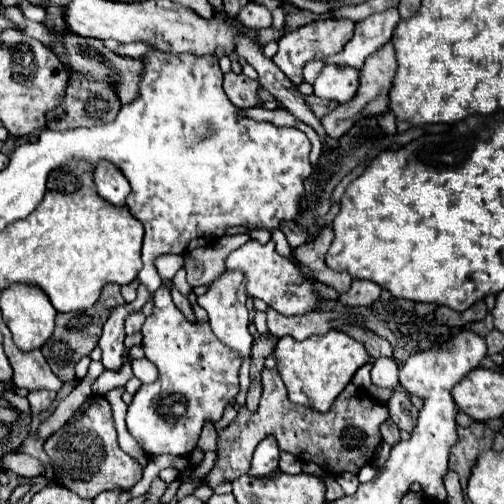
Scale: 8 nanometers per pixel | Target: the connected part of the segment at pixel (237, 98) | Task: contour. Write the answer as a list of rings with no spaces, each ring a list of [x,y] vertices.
[[[227,72],[225,74],[225,82],[223,82],[225,94],[229,96],[229,100],[237,106],[237,108],[253,108],[259,104],[259,82],[251,80],[243,74],[235,74],[235,72]]]

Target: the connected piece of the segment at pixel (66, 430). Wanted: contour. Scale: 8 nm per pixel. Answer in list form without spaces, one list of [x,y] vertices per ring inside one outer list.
[[[91,396],[73,422],[53,432],[53,436],[45,442],[45,452],[51,458],[55,476],[61,480],[59,484],[83,498],[95,498],[97,494],[115,488],[129,490],[141,480],[143,474],[141,464],[119,448],[113,412],[103,396]]]

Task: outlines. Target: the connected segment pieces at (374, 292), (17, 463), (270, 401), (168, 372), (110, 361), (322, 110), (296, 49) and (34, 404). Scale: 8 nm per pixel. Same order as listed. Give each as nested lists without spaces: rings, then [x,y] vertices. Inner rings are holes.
[[[353,280],[353,286],[345,296],[339,296],[339,300],[345,306],[369,306],[373,304],[381,294],[381,286],[369,280]]]
[[[23,452],[7,454],[5,456],[5,468],[13,470],[19,476],[25,476],[25,478],[35,478],[35,476],[41,476],[45,472],[45,466],[37,458],[23,454]]]
[[[275,368],[263,370],[261,382],[263,382],[263,394],[257,412],[249,412],[247,406],[241,406],[237,418],[229,424],[229,428],[219,432],[217,452],[221,458],[219,464],[215,464],[215,468],[207,476],[211,488],[221,484],[223,480],[233,482],[235,478],[247,474],[255,446],[265,436],[269,436],[269,432],[277,436],[279,450],[289,452],[299,460],[315,462],[327,474],[333,476],[339,476],[343,472],[357,474],[363,464],[369,464],[369,460],[375,454],[375,448],[381,444],[379,426],[389,418],[387,406],[383,402],[377,402],[365,390],[347,384],[347,388],[337,396],[329,412],[317,412],[315,408],[299,406],[287,400],[285,386]]]
[[[165,286],[153,294],[153,312],[147,316],[141,334],[145,358],[159,368],[159,378],[153,384],[143,384],[133,396],[127,428],[149,456],[185,456],[195,450],[203,424],[219,421],[225,406],[235,400],[241,356],[221,344],[209,324],[187,322]]]
[[[140,284],[137,290],[137,298],[135,301],[125,304],[125,306],[117,306],[109,320],[103,326],[103,336],[99,340],[99,348],[103,350],[103,358],[101,364],[107,370],[121,370],[123,366],[123,354],[125,354],[125,346],[123,346],[123,338],[125,338],[125,330],[123,330],[123,322],[127,318],[127,314],[131,310],[140,310],[143,305],[151,298],[143,284]]]
[[[315,94],[313,96],[307,96],[307,104],[311,106],[311,110],[315,112],[315,116],[317,118],[323,118],[323,116],[327,116],[329,112],[333,112],[337,106],[339,106],[339,102],[335,102],[335,100],[321,100],[321,98],[317,98]]]
[[[317,20],[313,24],[307,24],[305,28],[299,28],[297,32],[289,32],[279,40],[279,50],[273,56],[273,62],[285,72],[285,76],[295,84],[303,84],[303,66],[311,60],[321,60],[325,56],[337,54],[345,48],[345,44],[353,38],[355,22],[349,20]]]
[[[49,390],[29,392],[27,400],[29,400],[29,404],[31,404],[31,410],[33,410],[33,414],[37,414],[37,412],[41,412],[41,410],[49,408],[49,406],[51,406],[51,402],[55,400],[55,396],[57,396],[57,392],[49,392]]]

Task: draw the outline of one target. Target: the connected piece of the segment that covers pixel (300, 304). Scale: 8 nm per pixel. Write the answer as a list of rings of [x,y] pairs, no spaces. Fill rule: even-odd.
[[[249,240],[247,244],[243,244],[241,248],[233,250],[227,256],[225,266],[231,268],[231,270],[245,272],[249,296],[267,302],[269,308],[273,308],[273,310],[277,310],[285,316],[307,314],[307,312],[315,310],[321,304],[321,296],[313,290],[313,280],[307,278],[293,260],[277,254],[273,240],[269,240],[265,246]]]

